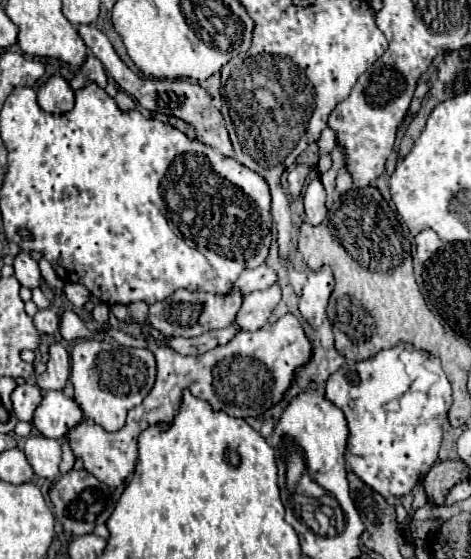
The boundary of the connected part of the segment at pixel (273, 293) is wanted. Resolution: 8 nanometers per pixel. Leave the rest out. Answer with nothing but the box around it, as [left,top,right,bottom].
[234,285,280,331]

